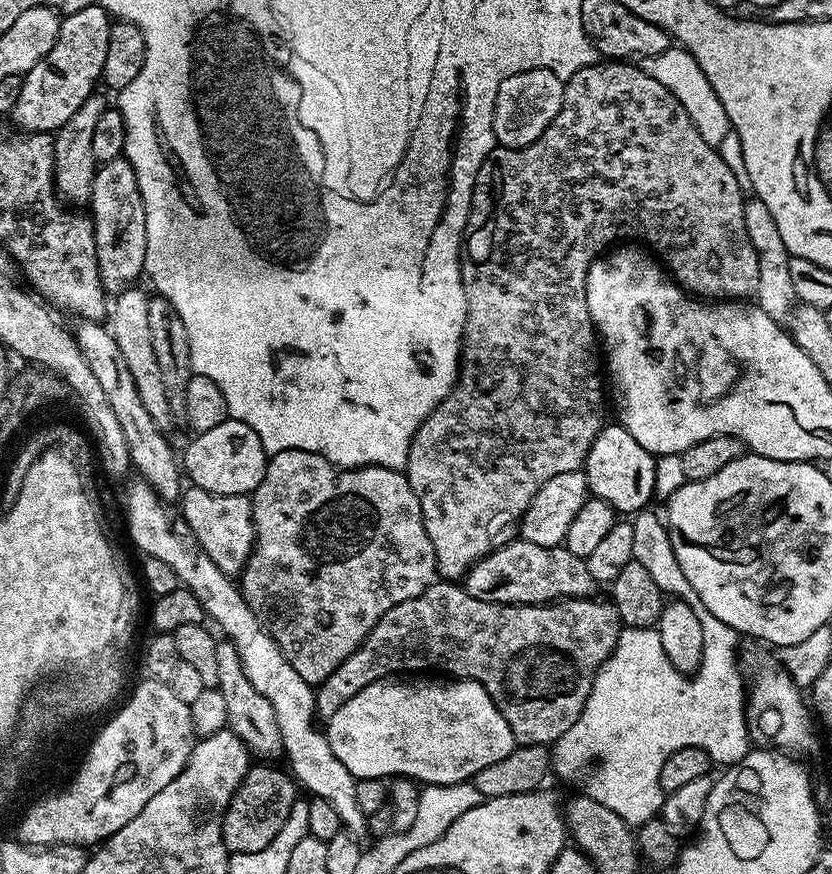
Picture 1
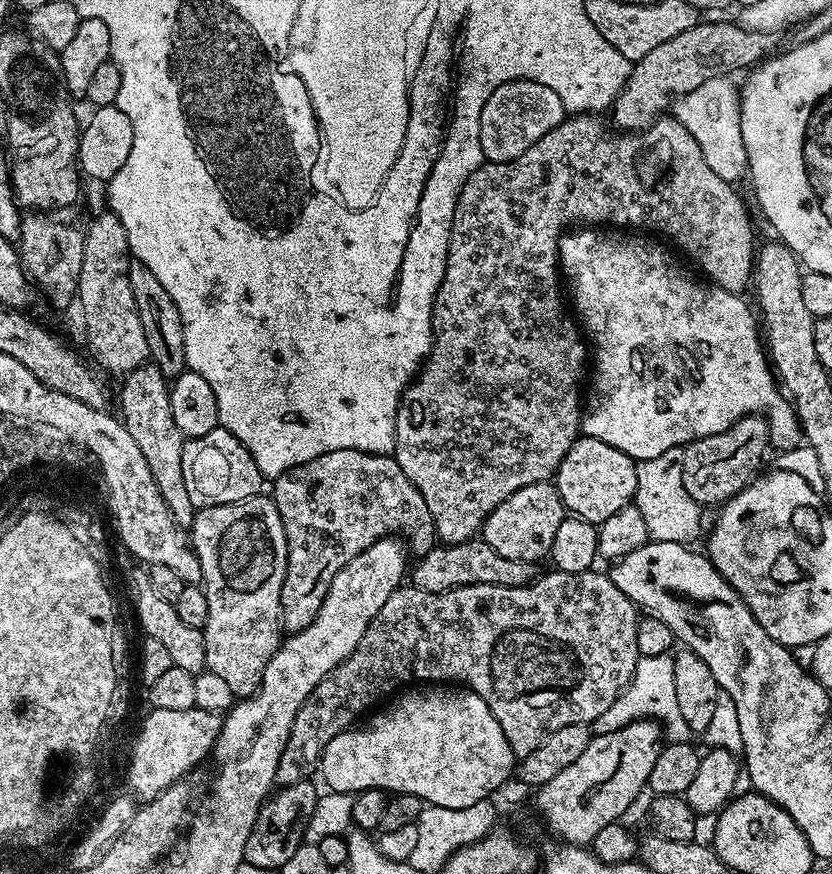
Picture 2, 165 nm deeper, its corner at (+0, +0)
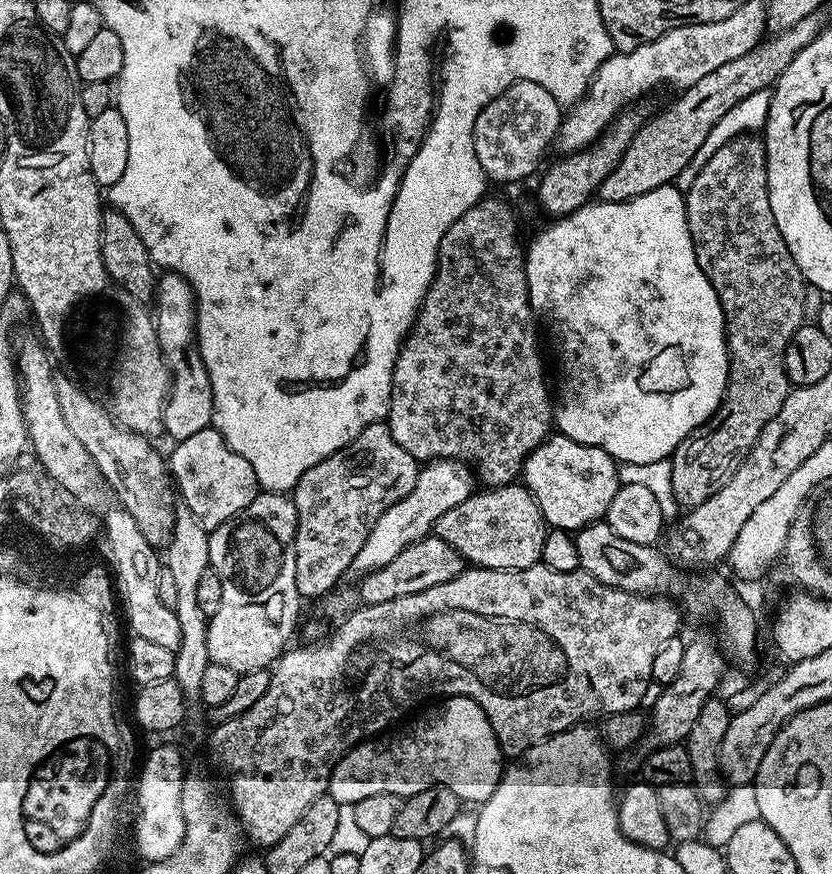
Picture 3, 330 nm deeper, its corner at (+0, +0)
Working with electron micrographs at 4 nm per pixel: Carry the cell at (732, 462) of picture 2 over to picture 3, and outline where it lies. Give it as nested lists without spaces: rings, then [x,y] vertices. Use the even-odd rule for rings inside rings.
[[[745,133],[736,136],[716,151],[703,167],[697,169],[694,182],[685,191],[685,204],[695,257],[718,294],[728,344],[728,384],[718,411],[707,424],[690,433],[670,457],[674,498],[681,509],[691,510],[706,502],[710,494],[717,492],[733,476],[766,423],[778,414],[788,397],[792,385],[785,374],[785,348],[794,330],[805,321],[808,284],[778,230],[770,207],[767,156],[759,135]]]

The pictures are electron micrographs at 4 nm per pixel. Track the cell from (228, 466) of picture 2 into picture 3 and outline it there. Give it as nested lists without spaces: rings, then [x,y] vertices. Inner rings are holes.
[[[209,426],[189,432],[181,440],[184,441],[172,452],[172,460],[170,456],[170,476],[183,507],[198,518],[202,527],[211,530],[222,526],[222,522],[234,518],[254,502],[258,491],[254,470],[242,454],[234,454],[219,430]]]

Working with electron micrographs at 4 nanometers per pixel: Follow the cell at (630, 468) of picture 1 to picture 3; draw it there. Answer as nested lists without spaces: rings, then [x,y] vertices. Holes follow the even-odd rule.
[[[559,434],[549,435],[547,440],[543,440],[527,456],[521,475],[524,486],[542,510],[545,525],[562,528],[565,532],[570,533],[575,533],[588,524],[603,521],[615,492],[621,486],[618,462],[610,454],[606,454],[606,450],[598,446],[586,446],[582,442],[574,442]]]

